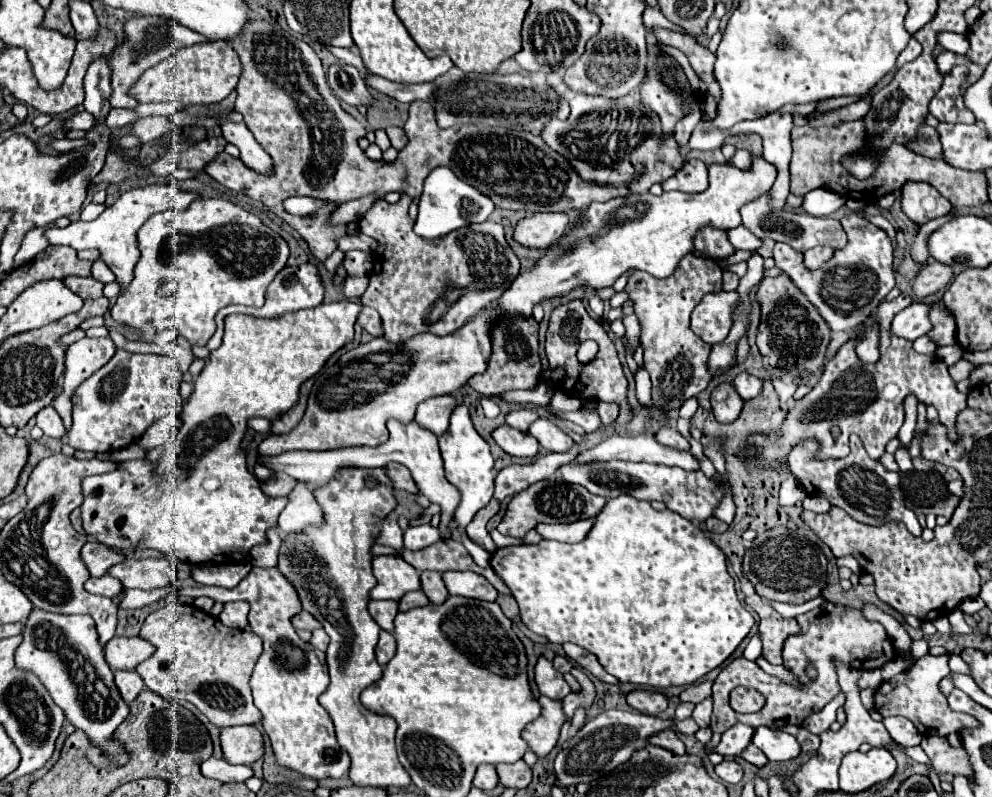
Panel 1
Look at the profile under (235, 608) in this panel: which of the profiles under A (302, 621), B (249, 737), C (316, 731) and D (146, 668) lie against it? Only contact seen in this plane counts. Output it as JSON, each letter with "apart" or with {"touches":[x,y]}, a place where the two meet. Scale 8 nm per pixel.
{"A":"apart","B":"apart","C":{"touches":[238,600]},"D":{"touches":[228,626]}}

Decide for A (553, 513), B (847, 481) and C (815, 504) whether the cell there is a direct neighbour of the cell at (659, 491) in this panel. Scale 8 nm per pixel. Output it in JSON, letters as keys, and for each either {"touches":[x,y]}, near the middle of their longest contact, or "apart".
{"A":{"touches":[586,488]},"B":"apart","C":"apart"}

